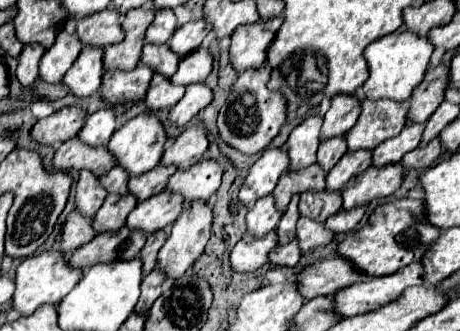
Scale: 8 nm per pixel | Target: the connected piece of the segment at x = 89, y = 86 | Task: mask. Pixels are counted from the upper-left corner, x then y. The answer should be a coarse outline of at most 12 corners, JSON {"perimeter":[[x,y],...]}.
{"perimeter":[[85,45],[63,83],[87,97],[101,87],[103,49]]}

